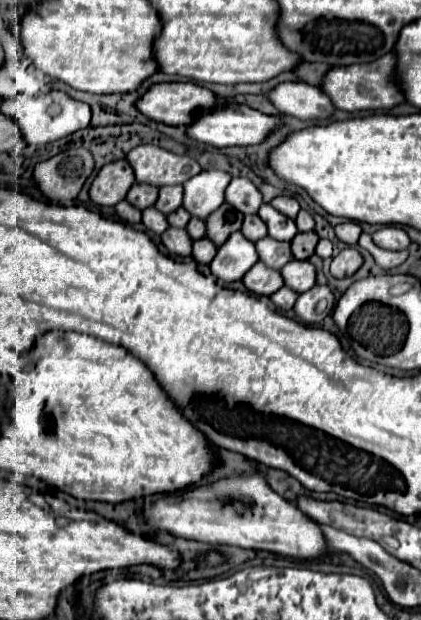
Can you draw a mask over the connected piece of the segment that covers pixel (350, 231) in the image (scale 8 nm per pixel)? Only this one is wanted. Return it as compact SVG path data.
M356 222L338 224L334 230L336 230L336 236L338 236L342 242L350 244L350 246L356 246L356 244L358 244L358 238L360 238L360 234L362 234L360 224L356 224Z

